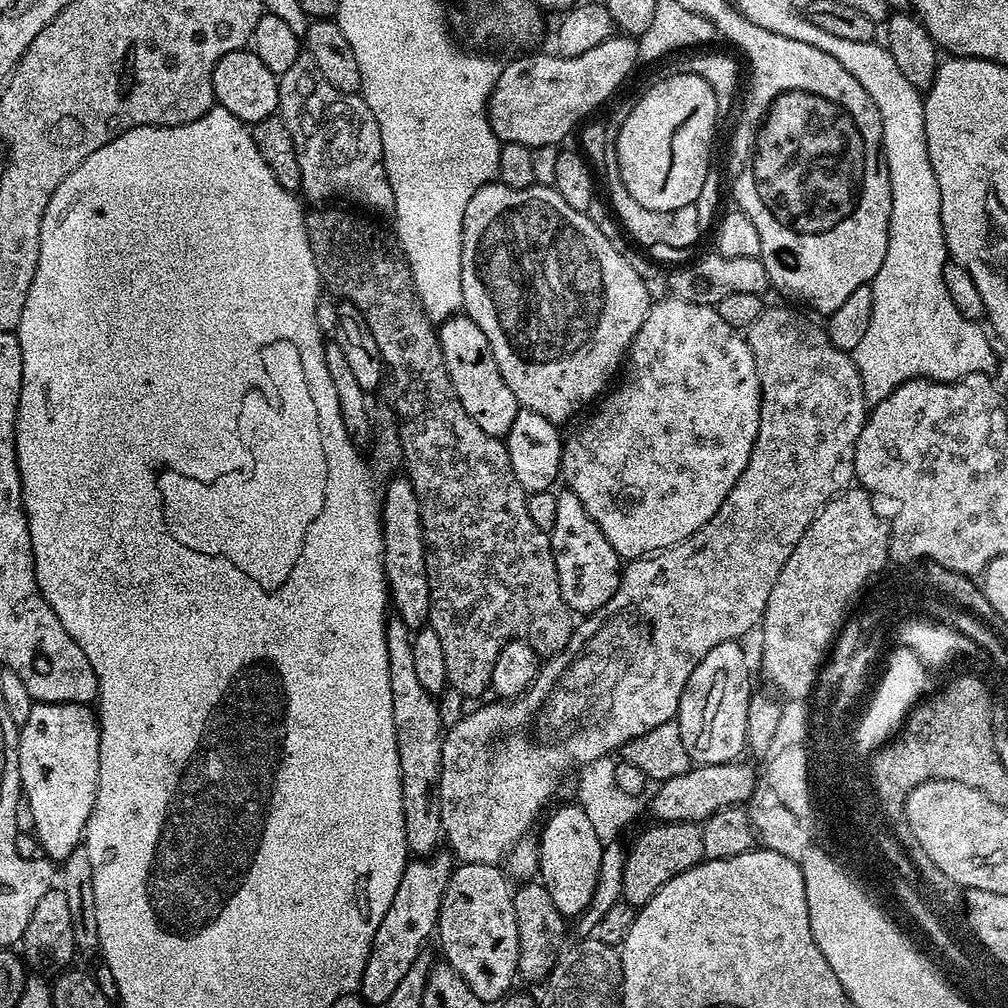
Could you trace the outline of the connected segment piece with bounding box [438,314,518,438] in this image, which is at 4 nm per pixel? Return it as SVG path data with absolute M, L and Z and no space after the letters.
M457 314L449 316L439 325L438 339L450 382L454 382L454 390L458 390L462 406L466 406L466 414L470 414L470 418L474 418L474 422L478 422L478 426L482 426L486 434L507 437L518 405L510 386L506 386L498 370L498 362L494 362L494 350L490 350L486 334L478 330L478 326L469 316Z

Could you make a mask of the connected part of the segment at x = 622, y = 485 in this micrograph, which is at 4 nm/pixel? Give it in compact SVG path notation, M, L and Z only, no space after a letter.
M671 294L665 297L665 300L660 300L657 304L655 301L649 307L646 322L642 322L638 334L632 339L622 375L619 377L620 385L618 380L615 387L599 401L600 409L569 440L567 437L563 441L560 454L560 475L563 483L568 483L565 484L567 491L578 494L582 506L586 506L586 514L590 514L590 518L598 522L598 530L606 534L606 542L610 542L610 546L614 546L620 557L628 562L681 544L702 526L706 526L706 522L710 522L714 514L718 514L718 506L726 502L726 494L730 494L734 482L738 482L742 470L746 470L746 462L750 462L750 454L754 450L760 425L760 379L756 369L756 359L750 350L745 333L739 328L730 326L730 322L726 322L717 314L713 305L686 302Z

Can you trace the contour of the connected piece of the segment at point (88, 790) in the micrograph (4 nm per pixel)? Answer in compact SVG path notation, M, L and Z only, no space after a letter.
M33 703L30 718L20 728L18 766L22 795L30 800L38 822L64 820L65 838L79 841L94 806L99 765L100 725L91 707Z

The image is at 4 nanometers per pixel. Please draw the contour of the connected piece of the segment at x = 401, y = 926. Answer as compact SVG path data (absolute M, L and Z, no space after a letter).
M437 850L423 858L409 859L404 867L402 882L398 882L398 891L394 894L394 902L390 902L390 910L386 910L386 918L382 918L382 926L374 934L372 949L366 962L366 970L360 979L359 995L369 1006L383 1006L394 994L398 982L410 966L425 951L424 943L433 939L436 923L440 921L440 907L448 879L452 877L454 860L447 851Z

